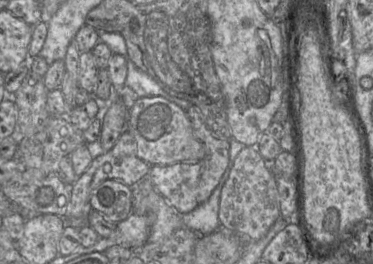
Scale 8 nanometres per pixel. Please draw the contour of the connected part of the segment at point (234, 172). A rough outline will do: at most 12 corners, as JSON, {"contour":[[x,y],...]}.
{"contour":[[255,146],[221,190],[220,229],[247,243],[280,217],[276,176]]}

